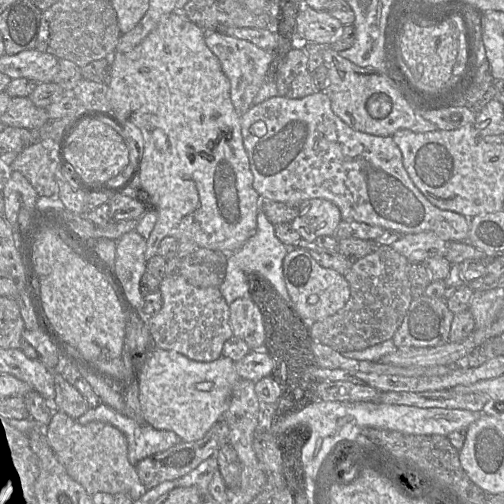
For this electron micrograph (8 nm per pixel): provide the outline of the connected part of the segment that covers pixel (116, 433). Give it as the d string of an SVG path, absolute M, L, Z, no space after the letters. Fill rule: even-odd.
M55 412L46 427L47 442L68 475L84 487L89 495L105 492L111 495L128 494L133 501L147 491L136 468L128 459L128 444L124 434L116 427L98 421L80 424L65 413Z

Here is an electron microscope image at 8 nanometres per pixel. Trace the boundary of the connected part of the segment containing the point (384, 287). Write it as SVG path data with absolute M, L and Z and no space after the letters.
M379 245L370 254L353 261L351 268L344 275L350 286L350 298L345 306L335 314L310 325L309 339L327 345L342 353L360 351L386 340L392 339L401 325L412 301L408 269L408 259L389 245Z

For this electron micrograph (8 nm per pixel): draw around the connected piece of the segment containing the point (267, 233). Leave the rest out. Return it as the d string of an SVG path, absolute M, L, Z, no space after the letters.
M259 195L256 232L241 248L228 255L226 275L219 289L228 305L238 298L250 298L248 276L250 274L258 274L256 282L258 286L261 286L258 294L264 291L264 293L270 294L272 286L274 286L281 297L287 302L287 305L293 308L293 303L288 294L283 276L283 260L289 247L284 245L275 235L274 224L268 220L261 208L262 199Z

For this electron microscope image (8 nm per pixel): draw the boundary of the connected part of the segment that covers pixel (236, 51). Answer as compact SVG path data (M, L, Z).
M208 31L205 43L220 61L222 71L230 81L230 97L236 111L240 115L244 114L253 105L254 97L267 79L273 52L259 48L247 40L226 35L222 31Z

